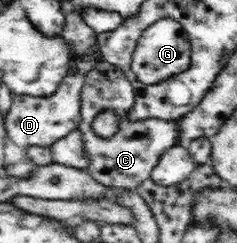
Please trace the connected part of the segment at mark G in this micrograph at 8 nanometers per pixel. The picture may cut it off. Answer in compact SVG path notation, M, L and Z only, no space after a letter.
M170 17L164 18L143 30L133 52L131 70L136 73L140 82L148 85L174 79L182 71L188 70L191 52L189 36L183 26Z

